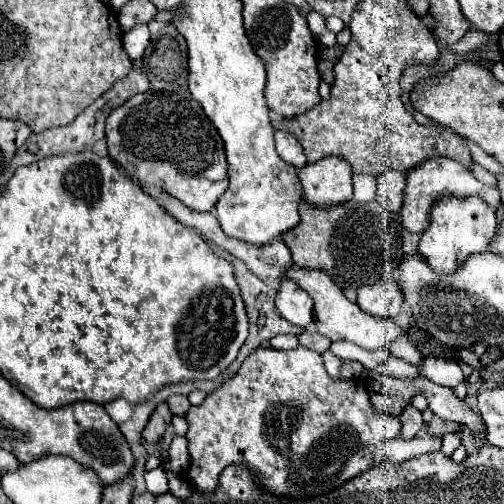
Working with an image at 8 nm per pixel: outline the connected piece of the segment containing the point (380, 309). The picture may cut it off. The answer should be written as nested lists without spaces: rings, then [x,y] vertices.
[[[382,281],[360,287],[356,303],[364,313],[392,321],[400,313],[404,299],[400,295],[400,289],[392,281]]]

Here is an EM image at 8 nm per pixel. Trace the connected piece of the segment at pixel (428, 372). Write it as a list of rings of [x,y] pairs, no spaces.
[[[424,357],[420,371],[422,371],[422,375],[424,375],[428,381],[434,381],[434,383],[438,383],[438,385],[454,387],[454,385],[458,385],[458,383],[464,381],[462,369],[458,367],[458,363],[456,363],[454,359]]]

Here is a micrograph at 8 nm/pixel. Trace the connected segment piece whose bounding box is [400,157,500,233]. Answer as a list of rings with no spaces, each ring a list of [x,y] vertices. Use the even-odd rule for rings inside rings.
[[[434,157],[434,159],[428,159],[428,161],[412,167],[412,171],[408,171],[408,175],[406,175],[404,201],[402,201],[402,209],[400,209],[402,225],[408,231],[412,231],[412,233],[422,233],[428,227],[428,211],[430,211],[432,203],[438,197],[446,195],[446,193],[454,193],[454,195],[480,195],[492,207],[498,207],[498,203],[500,203],[498,187],[496,185],[486,185],[486,183],[478,181],[472,175],[472,171],[464,169],[464,165],[460,165],[458,161],[452,161],[452,159],[446,159],[446,157]]]

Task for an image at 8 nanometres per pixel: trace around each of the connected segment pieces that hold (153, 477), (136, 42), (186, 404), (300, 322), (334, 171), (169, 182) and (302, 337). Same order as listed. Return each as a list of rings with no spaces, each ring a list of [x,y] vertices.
[[[156,467],[152,471],[146,471],[146,489],[154,495],[162,495],[168,491],[168,481],[164,475],[164,467]]]
[[[148,25],[132,27],[132,31],[126,31],[124,39],[122,39],[124,51],[130,55],[130,59],[140,59],[144,55],[144,49],[148,47],[148,43],[150,43]]]
[[[172,395],[172,397],[168,399],[168,405],[170,405],[170,411],[172,411],[174,415],[186,415],[188,409],[190,409],[190,401],[188,401],[188,397],[184,397],[184,395]]]
[[[284,279],[280,283],[280,289],[276,293],[276,309],[278,313],[290,321],[292,325],[298,327],[306,327],[312,323],[312,299],[308,297],[308,293],[304,293],[304,289],[300,289],[294,281]]]
[[[322,157],[298,171],[308,203],[324,207],[352,199],[352,169],[340,157]]]
[[[148,91],[132,95],[106,119],[110,159],[142,183],[174,193],[196,211],[212,211],[228,187],[224,141],[200,103],[180,91]]]
[[[306,329],[304,333],[300,333],[298,335],[298,341],[304,347],[308,347],[312,351],[318,351],[318,353],[324,353],[330,347],[330,341],[324,335],[320,335],[318,331],[314,331],[314,329]]]

